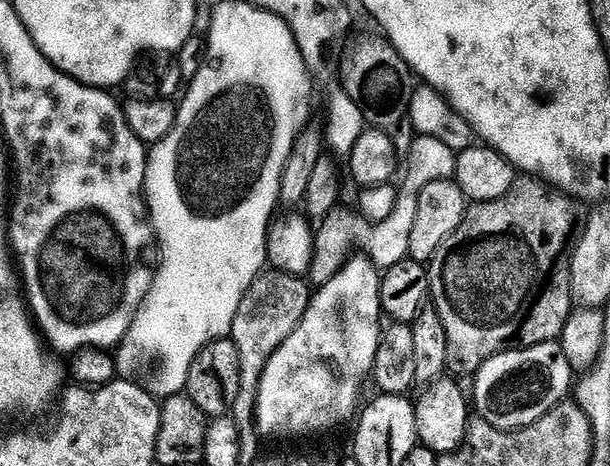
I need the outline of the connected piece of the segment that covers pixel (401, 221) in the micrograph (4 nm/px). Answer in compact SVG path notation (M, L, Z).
M418 136L411 139L408 159L410 159L410 173L406 176L406 185L398 188L395 209L388 218L378 223L371 223L353 207L350 209L337 206L317 225L314 238L314 261L308 273L309 279L315 285L327 284L340 269L345 267L351 259L350 251L357 244L370 251L369 263L378 270L390 269L409 257L408 238L412 238L412 225L416 223L416 202L420 190L424 190L428 182L451 179L456 170L456 154L436 138Z

